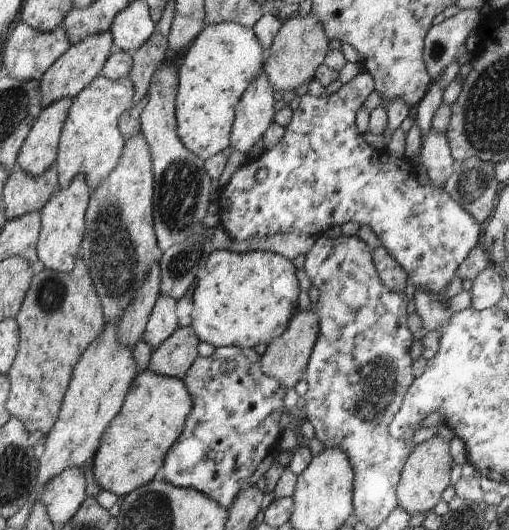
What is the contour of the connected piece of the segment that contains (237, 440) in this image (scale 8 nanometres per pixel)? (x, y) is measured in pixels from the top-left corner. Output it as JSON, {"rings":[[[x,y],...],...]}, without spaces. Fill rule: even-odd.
{"rings":[[[231,346],[216,348],[213,356],[199,356],[193,361],[182,380],[189,389],[193,409],[185,421],[181,437],[167,452],[163,463],[163,481],[174,487],[195,489],[229,511],[237,495],[247,487],[249,478],[261,461],[277,449],[281,438],[279,423],[284,414],[283,400],[287,391],[277,383],[277,379],[261,372],[260,362],[261,356],[254,348]]]}

